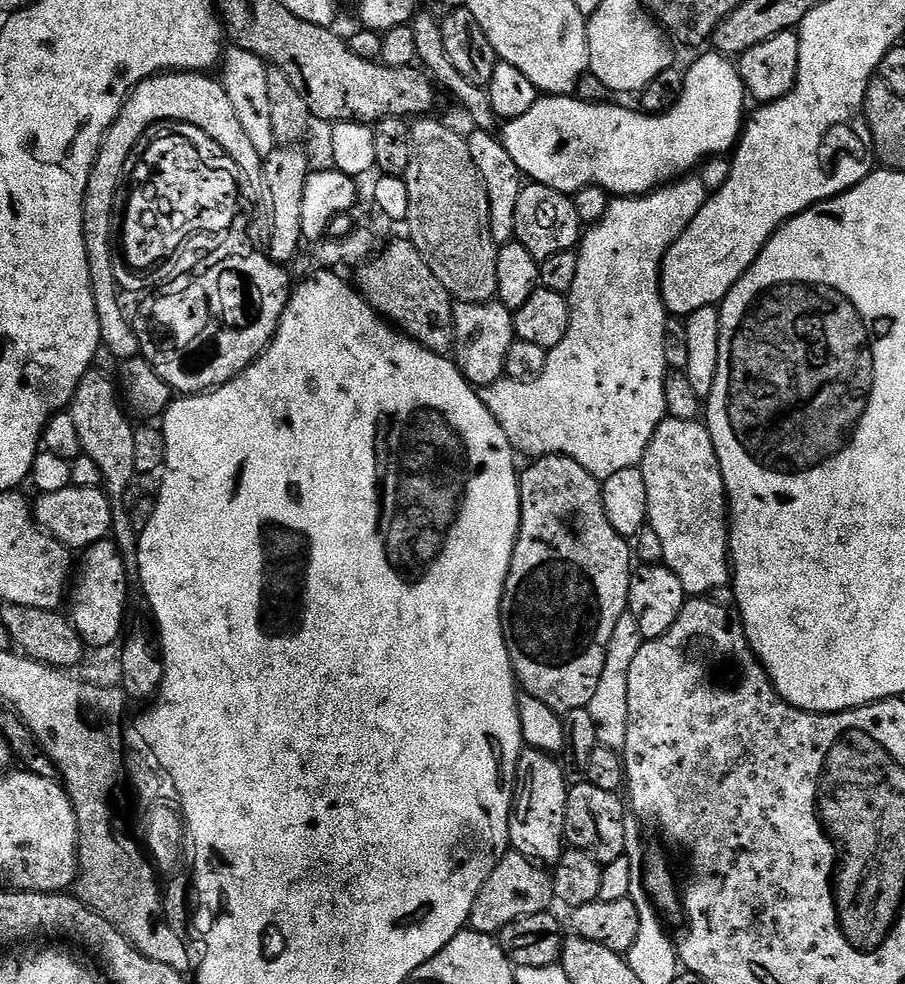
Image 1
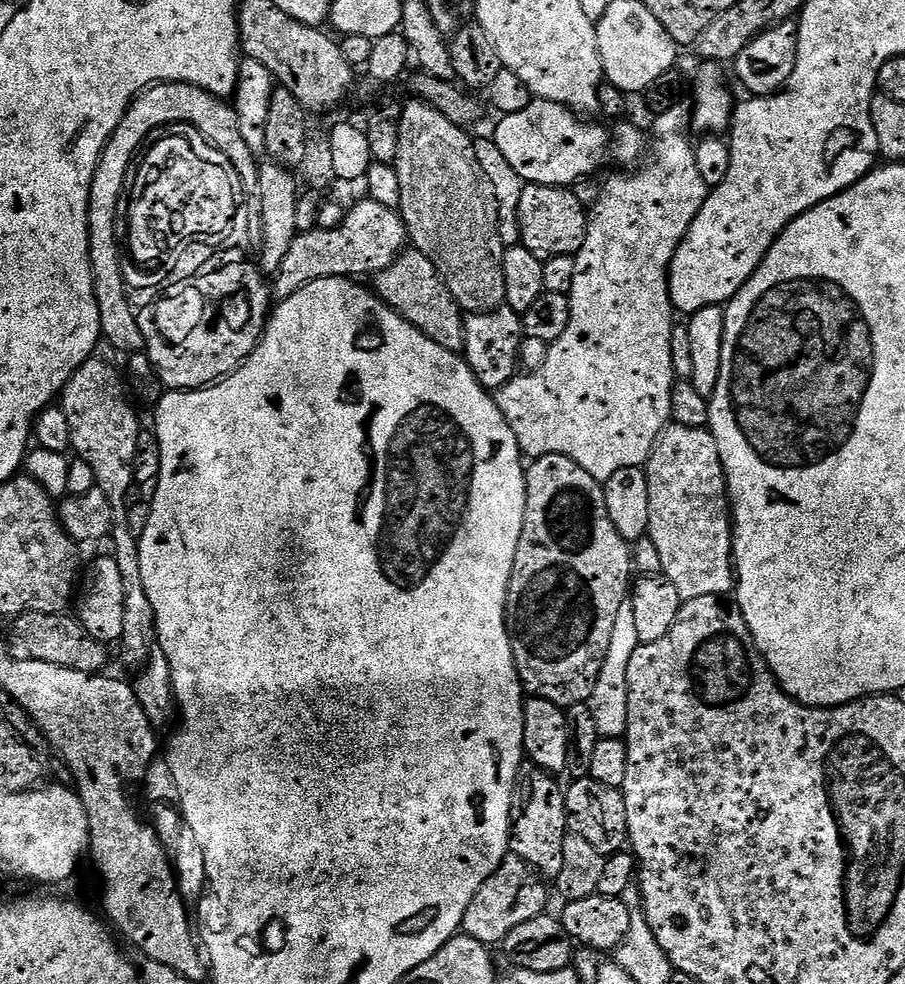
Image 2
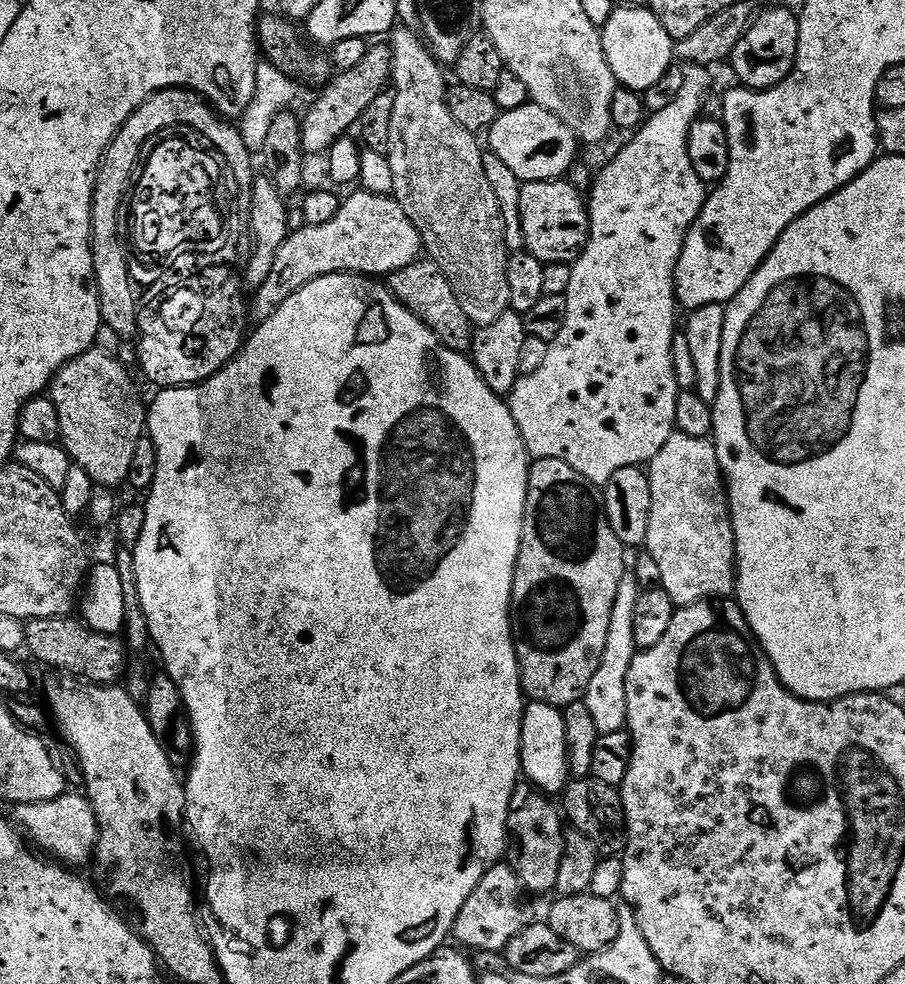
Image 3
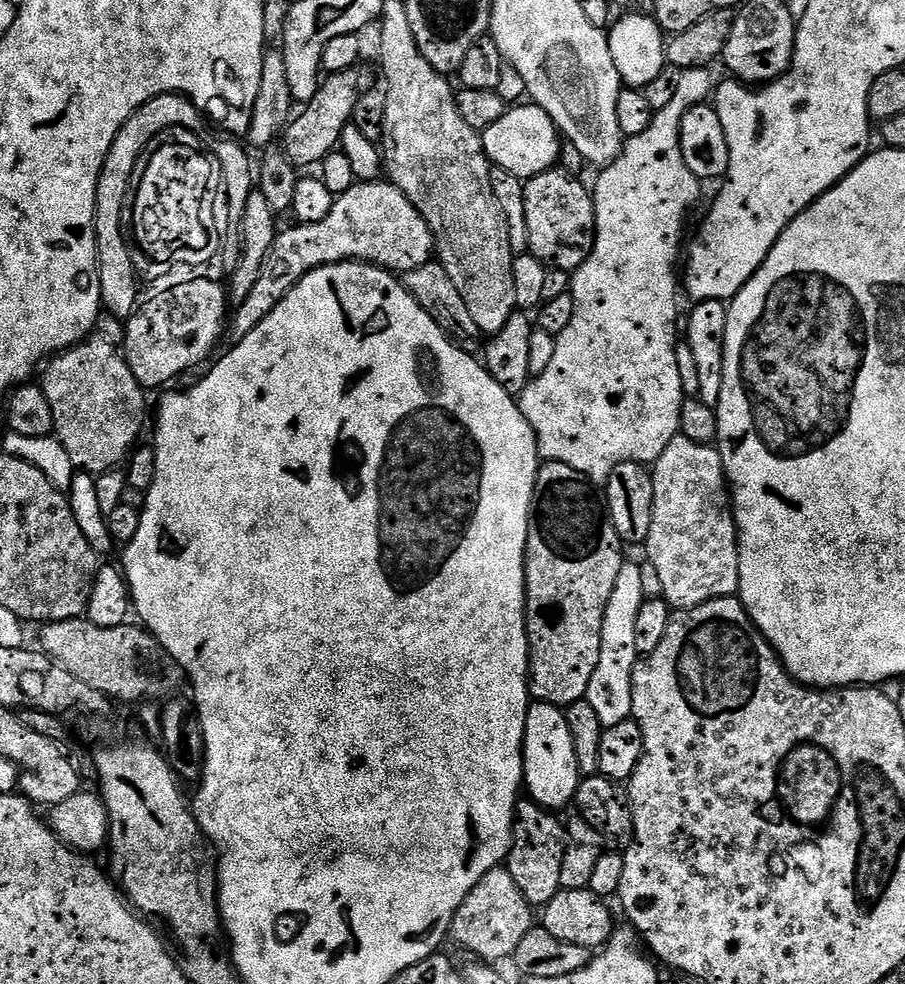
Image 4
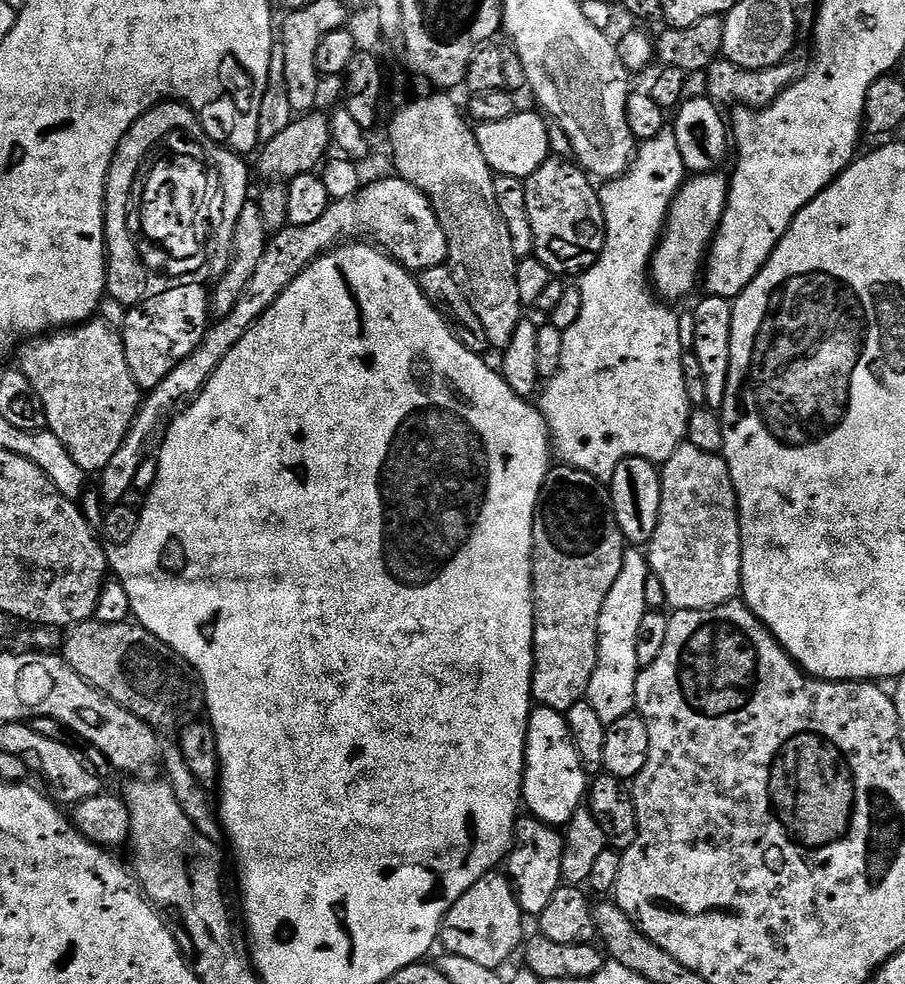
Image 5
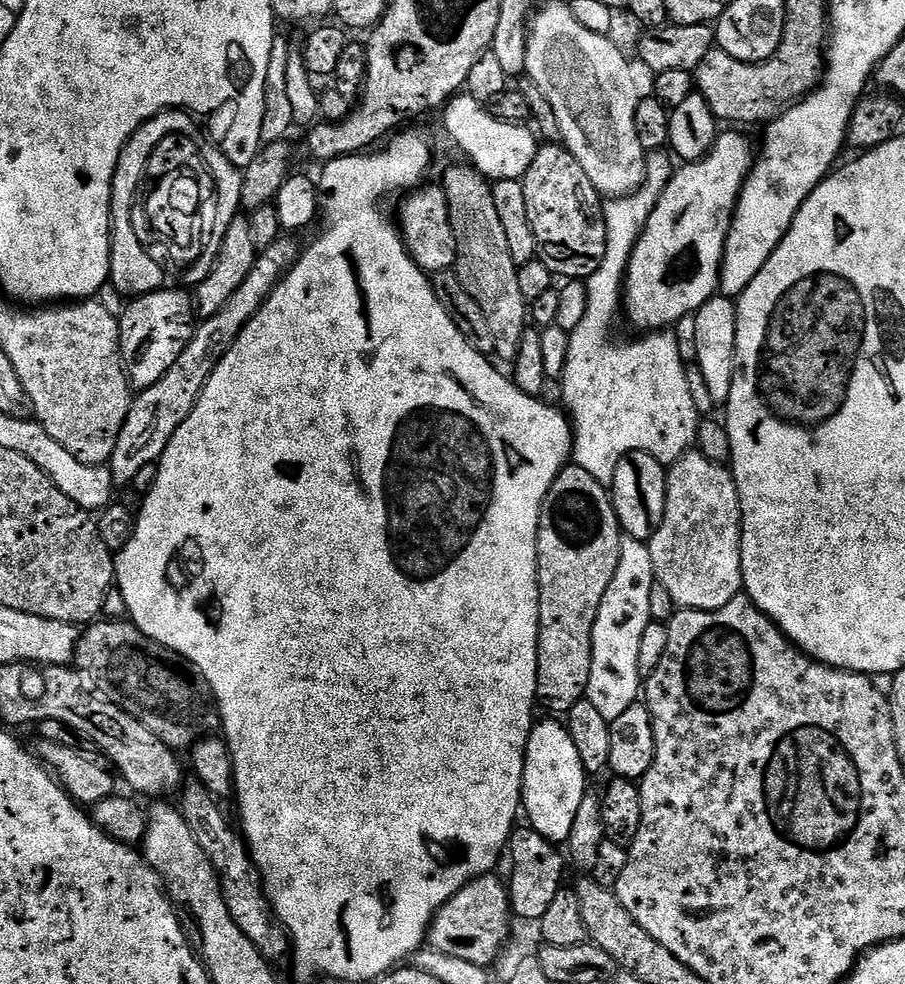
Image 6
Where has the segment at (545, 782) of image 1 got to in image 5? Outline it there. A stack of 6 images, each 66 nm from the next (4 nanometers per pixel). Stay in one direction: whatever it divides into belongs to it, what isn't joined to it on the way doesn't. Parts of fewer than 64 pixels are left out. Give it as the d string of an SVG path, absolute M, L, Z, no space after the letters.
M531 814L517 819L512 851L506 857L506 875L512 881L518 906L525 917L538 918L546 910L550 898L562 887L562 854L564 837L555 827L544 824Z

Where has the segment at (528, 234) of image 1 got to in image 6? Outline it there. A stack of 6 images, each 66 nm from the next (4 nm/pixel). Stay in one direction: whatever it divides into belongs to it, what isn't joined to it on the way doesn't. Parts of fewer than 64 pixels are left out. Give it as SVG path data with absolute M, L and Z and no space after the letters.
M544 142L537 147L534 162L526 170L522 183L526 194L526 214L530 214L530 226L534 226L539 260L548 267L553 277L563 278L565 281L587 281L588 277L594 274L594 270L602 266L608 231L602 197L590 182L590 178L586 178L586 170L578 166L578 158L574 158L574 154L570 154L570 150L565 148L563 143Z

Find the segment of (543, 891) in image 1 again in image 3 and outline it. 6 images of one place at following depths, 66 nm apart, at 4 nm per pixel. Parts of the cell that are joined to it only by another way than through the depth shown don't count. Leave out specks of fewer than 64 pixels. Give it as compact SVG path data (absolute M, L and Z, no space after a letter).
M504 862L495 864L486 874L486 878L482 878L482 882L474 886L474 894L466 898L466 906L462 906L452 927L452 936L457 945L465 949L473 948L476 952L500 954L510 938L514 938L523 928L533 923L534 916L531 906L528 905L529 897L526 895L525 886L515 867L508 865L507 868L506 865Z

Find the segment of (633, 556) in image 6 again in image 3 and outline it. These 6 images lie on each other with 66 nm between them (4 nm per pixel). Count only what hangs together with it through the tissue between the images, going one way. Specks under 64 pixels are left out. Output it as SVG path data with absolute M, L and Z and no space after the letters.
M626 574L618 588L618 598L614 602L614 614L610 616L610 634L606 634L606 650L602 650L602 662L598 674L590 678L588 692L583 703L594 718L594 726L600 732L625 731L628 715L626 714L626 674L630 674L630 662L634 662L638 651L634 642L634 606L641 594L641 587L635 575Z

